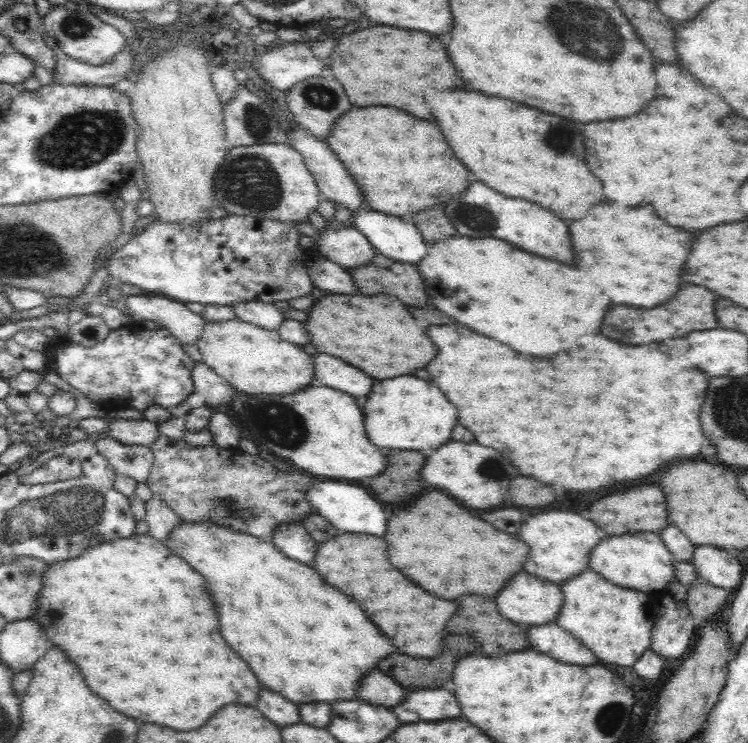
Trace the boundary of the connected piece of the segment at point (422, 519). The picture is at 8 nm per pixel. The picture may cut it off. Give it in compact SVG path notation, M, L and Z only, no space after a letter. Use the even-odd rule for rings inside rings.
M424 492L406 508L390 514L386 518L386 532L382 534L382 540L386 542L388 560L398 572L402 572L422 590L446 600L452 600L464 592L494 596L500 588L500 566L504 584L504 580L507 581L512 574L522 571L522 563L526 561L526 546L516 536L492 530L492 526L478 518L472 518L464 508L440 492Z

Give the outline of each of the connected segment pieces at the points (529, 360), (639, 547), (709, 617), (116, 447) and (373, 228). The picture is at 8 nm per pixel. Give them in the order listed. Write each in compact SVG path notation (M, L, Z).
M692 284L678 286L674 296L678 300L674 306L646 310L646 322L642 320L642 308L608 306L606 316L600 322L602 336L586 334L578 340L578 348L552 358L518 354L512 348L454 322L446 326L430 324L426 326L426 332L436 346L436 356L424 366L424 370L432 384L436 384L454 406L458 424L474 434L474 442L498 450L498 454L508 458L522 476L534 476L544 484L560 484L570 490L596 490L616 482L636 480L658 470L664 462L698 454L698 448L706 444L698 422L698 408L706 390L706 374L688 362L686 342L682 338L662 338L672 336L676 328L678 336L690 330L712 330L716 326L712 314L714 296L704 286Z
M632 532L601 538L590 549L588 563L593 572L602 575L608 582L648 595L666 592L669 581L675 579L671 554L654 532Z
M700 578L686 586L685 603L696 629L714 620L714 616L723 610L727 594L728 590L712 586Z
M102 438L96 442L96 449L108 459L117 474L133 478L137 483L145 482L149 477L152 451L147 446L124 445L111 438Z
M362 207L351 212L351 220L351 226L367 238L367 241L371 243L376 252L388 258L403 263L415 264L425 253L425 240L407 218L395 217Z

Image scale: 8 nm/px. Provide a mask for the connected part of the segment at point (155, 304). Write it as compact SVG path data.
M122 295L119 301L126 308L126 314L165 326L182 344L195 344L201 333L203 318L192 313L184 303L162 296L143 295Z

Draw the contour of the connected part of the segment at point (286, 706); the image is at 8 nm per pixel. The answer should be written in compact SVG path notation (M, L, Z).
M260 690L254 706L256 706L258 712L262 712L270 722L274 722L274 724L278 724L278 726L291 725L300 721L298 709L296 708L297 705L290 702L290 700L286 700L284 696L272 692L272 690Z

